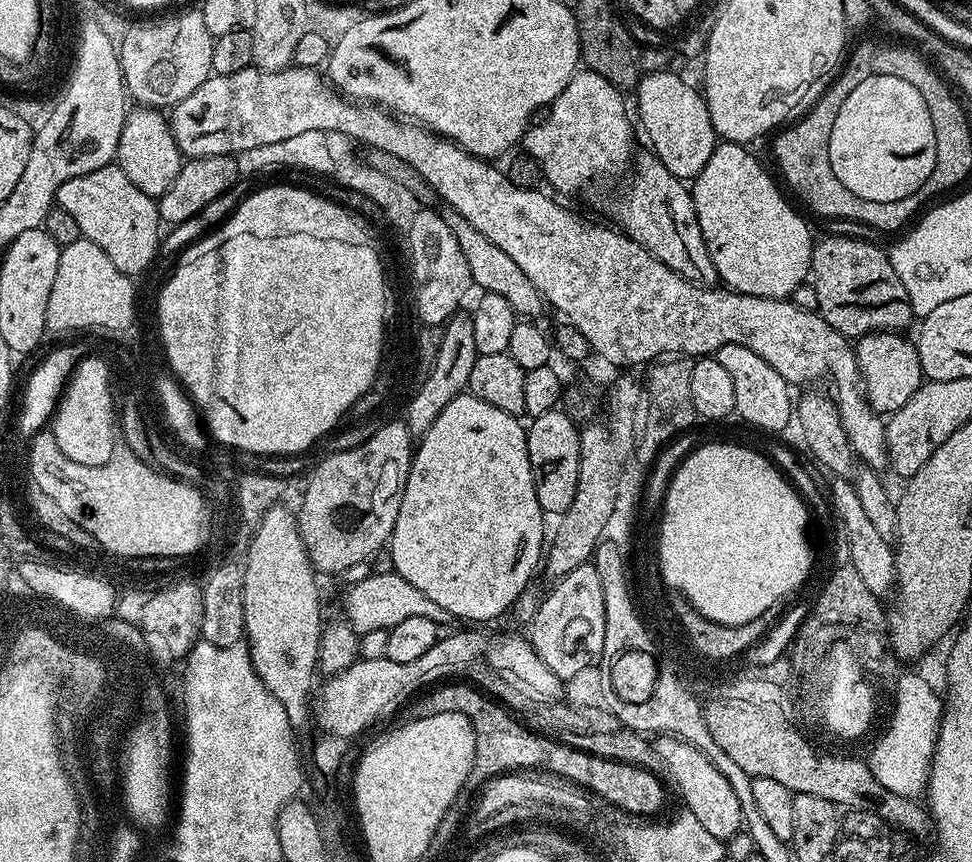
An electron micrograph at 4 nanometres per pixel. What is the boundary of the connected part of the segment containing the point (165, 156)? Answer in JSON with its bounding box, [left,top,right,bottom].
[114,106,184,198]

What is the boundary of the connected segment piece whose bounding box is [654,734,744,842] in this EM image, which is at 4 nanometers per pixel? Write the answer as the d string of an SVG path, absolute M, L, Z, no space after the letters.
M660 734L655 737L654 747L659 756L659 763L672 775L680 796L684 799L683 807L694 814L706 826L706 830L720 841L728 841L735 832L741 831L744 819L742 806L733 787L707 760L706 754L688 744L687 741L677 739L674 735Z

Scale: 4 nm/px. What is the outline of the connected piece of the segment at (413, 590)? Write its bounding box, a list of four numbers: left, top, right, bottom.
[342,571,449,634]

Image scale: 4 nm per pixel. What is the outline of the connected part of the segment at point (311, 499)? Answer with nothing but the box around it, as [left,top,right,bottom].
[298,421,414,573]

